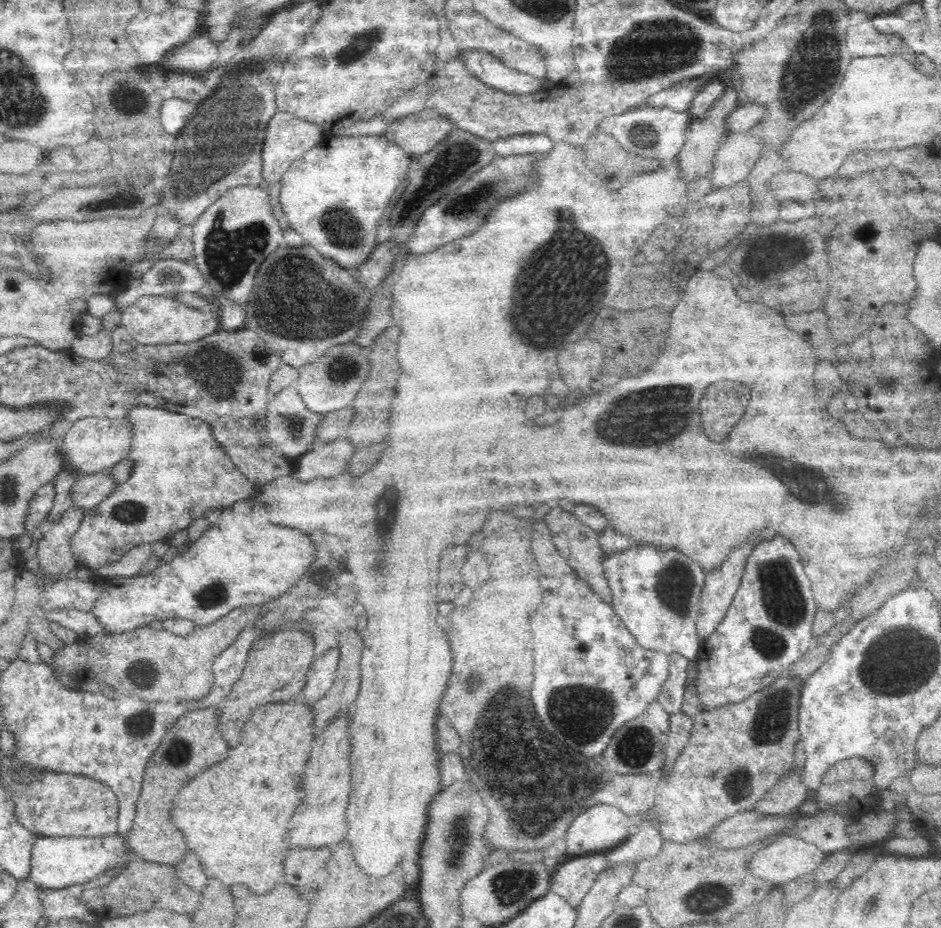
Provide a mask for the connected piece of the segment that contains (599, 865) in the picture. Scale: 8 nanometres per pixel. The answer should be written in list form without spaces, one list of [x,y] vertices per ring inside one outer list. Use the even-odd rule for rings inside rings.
[[[596,854],[569,860],[560,868],[553,868],[550,892],[556,892],[566,898],[568,904],[578,911],[588,890],[596,882],[598,874],[606,869],[606,865],[606,858]]]

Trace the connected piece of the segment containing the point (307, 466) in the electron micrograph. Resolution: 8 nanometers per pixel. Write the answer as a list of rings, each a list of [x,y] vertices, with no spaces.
[[[342,438],[324,446],[316,446],[314,450],[305,452],[293,460],[295,471],[292,472],[292,476],[302,482],[322,476],[334,478],[348,470],[346,466],[357,449]]]

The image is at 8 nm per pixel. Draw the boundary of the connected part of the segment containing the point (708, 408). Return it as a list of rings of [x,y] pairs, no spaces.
[[[716,382],[712,384],[700,406],[702,406],[702,420],[704,433],[714,441],[724,440],[734,424],[742,418],[744,410],[748,408],[750,388],[740,382]]]

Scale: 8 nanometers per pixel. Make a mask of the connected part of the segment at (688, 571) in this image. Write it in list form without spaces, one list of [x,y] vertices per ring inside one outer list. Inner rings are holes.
[[[650,544],[612,554],[602,566],[612,593],[614,612],[638,644],[666,656],[677,652],[689,661],[696,661],[701,651],[696,624],[706,578],[703,568],[677,550],[660,550]]]

